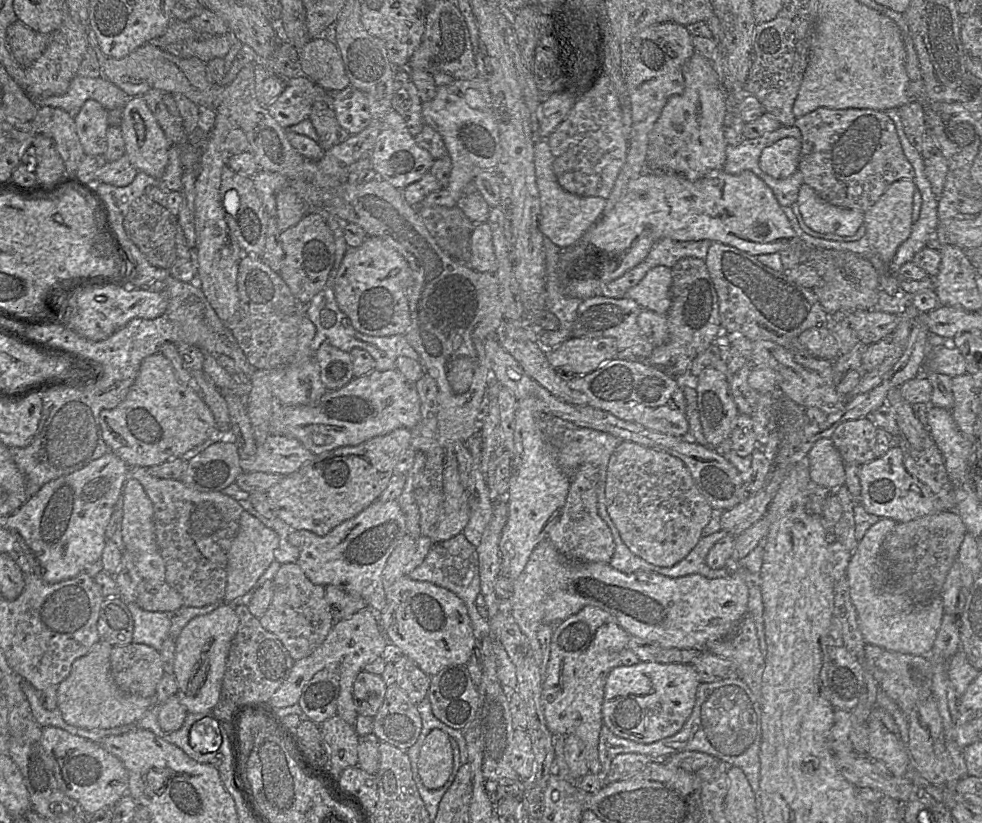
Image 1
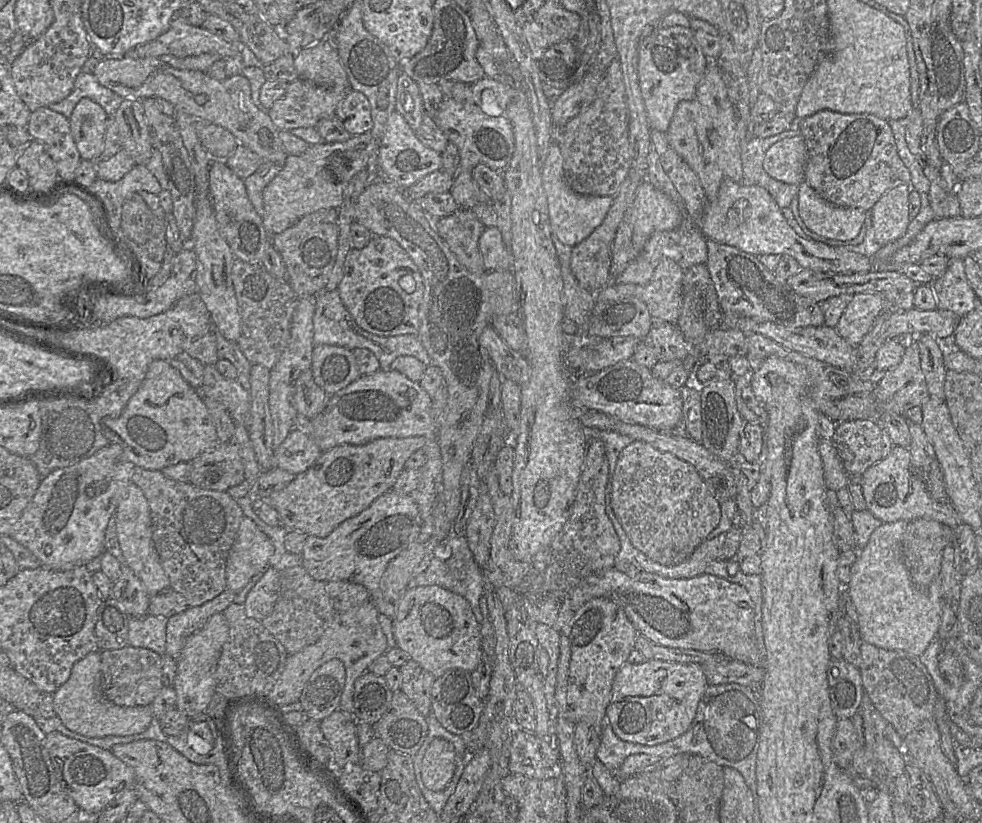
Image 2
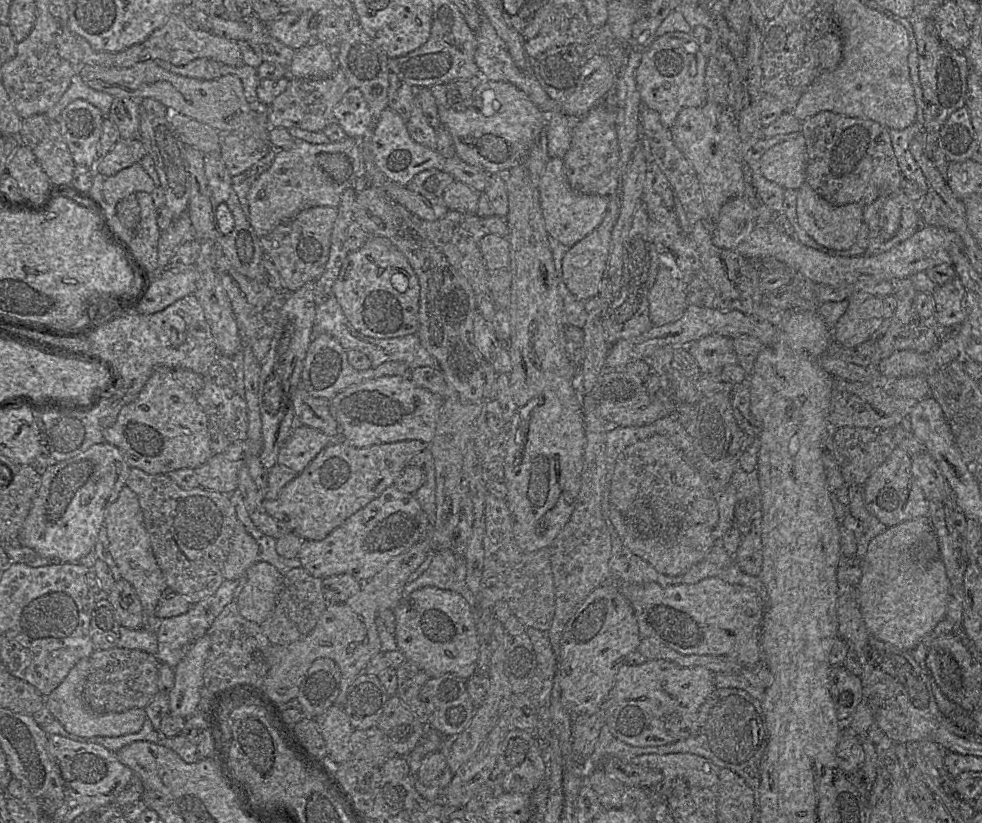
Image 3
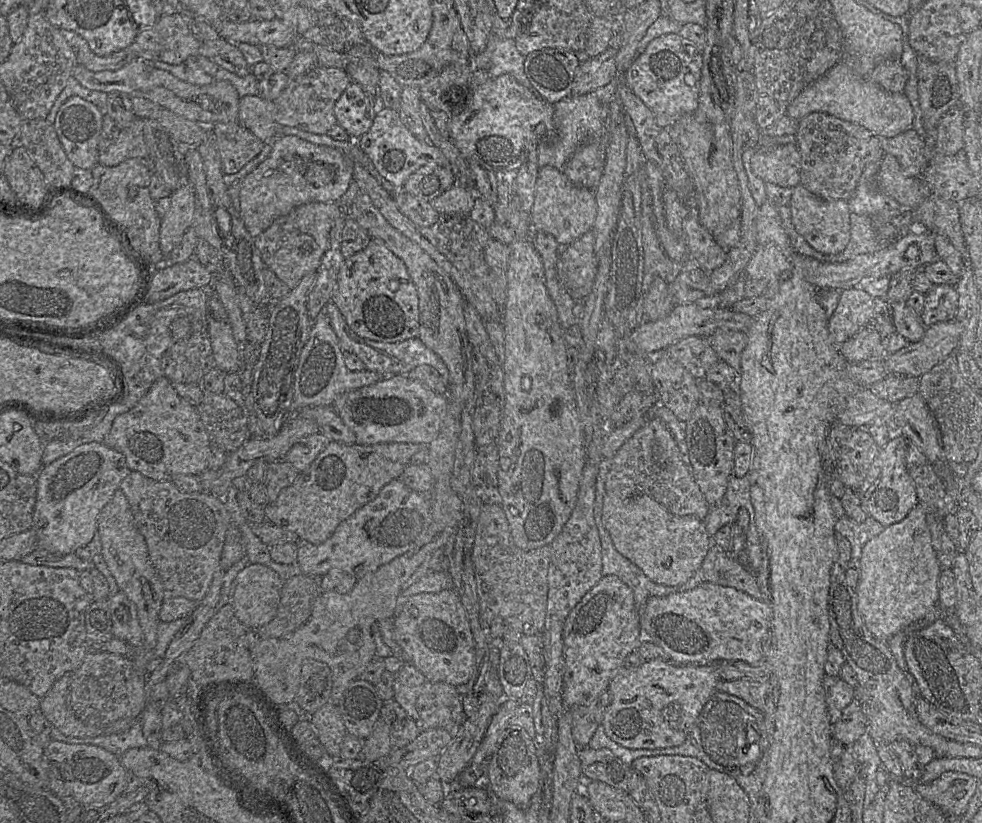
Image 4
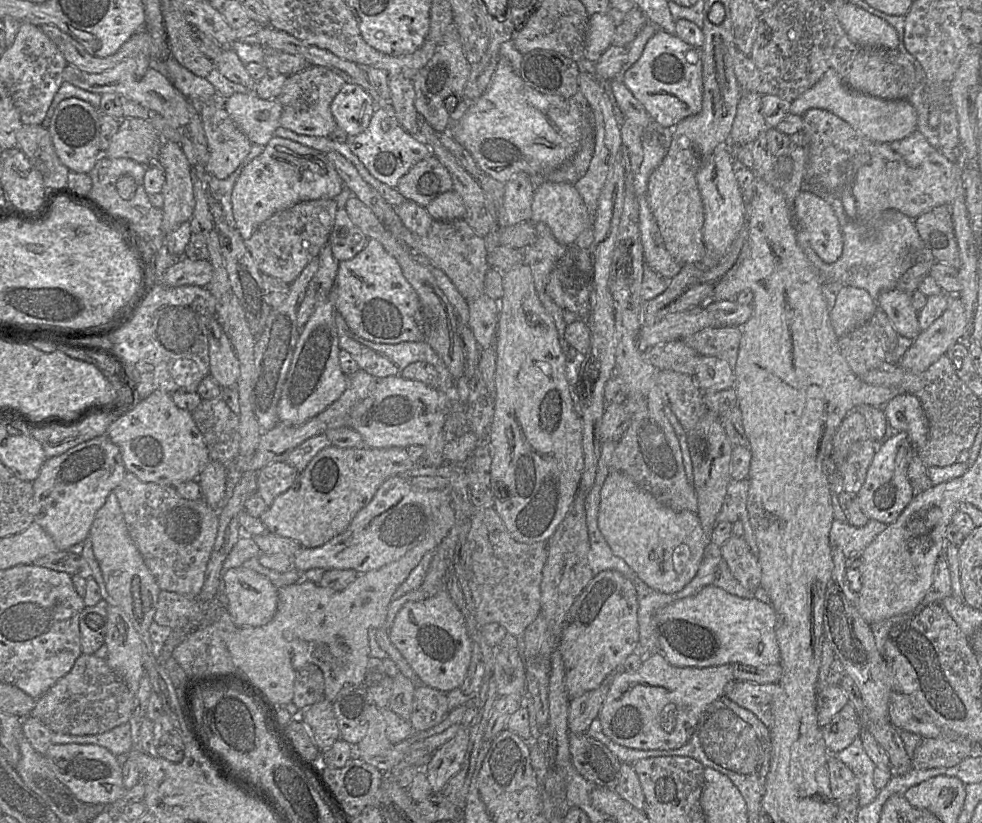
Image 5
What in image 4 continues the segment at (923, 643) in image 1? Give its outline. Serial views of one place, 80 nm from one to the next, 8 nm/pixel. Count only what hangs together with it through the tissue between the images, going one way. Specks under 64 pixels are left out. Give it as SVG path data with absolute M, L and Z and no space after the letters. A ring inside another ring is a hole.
M918 503L900 522L884 527L863 547L860 561L860 578L855 588L857 609L868 630L879 640L887 642L894 635L918 623L939 602L938 579L941 566L932 545L925 507Z

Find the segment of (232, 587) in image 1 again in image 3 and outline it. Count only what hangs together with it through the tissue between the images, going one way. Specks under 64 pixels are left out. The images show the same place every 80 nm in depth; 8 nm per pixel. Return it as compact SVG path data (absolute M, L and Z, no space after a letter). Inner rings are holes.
M237 522L230 540L228 556L223 566L226 580L238 580L258 561L259 545L241 522Z

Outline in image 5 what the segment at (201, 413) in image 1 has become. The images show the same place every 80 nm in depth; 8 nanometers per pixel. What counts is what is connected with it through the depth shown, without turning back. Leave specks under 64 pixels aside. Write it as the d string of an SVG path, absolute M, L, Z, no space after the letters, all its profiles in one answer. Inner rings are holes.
M160 390L138 400L132 409L110 424L106 434L121 449L126 470L143 482L176 487L182 482L197 479L210 461L203 435L193 420L192 412L178 408L172 395Z

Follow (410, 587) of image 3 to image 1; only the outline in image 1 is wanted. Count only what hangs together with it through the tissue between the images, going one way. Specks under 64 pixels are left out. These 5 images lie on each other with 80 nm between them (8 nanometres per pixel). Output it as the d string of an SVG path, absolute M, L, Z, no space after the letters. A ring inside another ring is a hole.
M462 533L449 540L434 543L423 563L408 576L413 580L430 582L454 593L463 601L470 614L475 637L478 639L480 636L492 636L488 619L480 615L476 605L476 599L481 594L477 547L473 546Z

